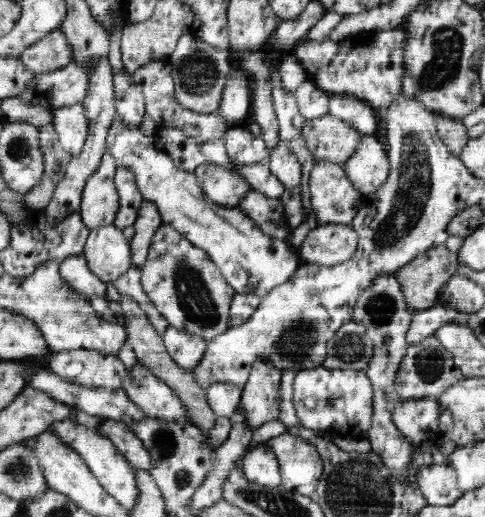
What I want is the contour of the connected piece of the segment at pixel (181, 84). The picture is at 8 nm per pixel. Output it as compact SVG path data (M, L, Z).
M188 31L179 37L175 51L166 59L166 63L173 68L175 97L182 108L199 114L217 112L228 76L235 68L230 49L215 48Z

